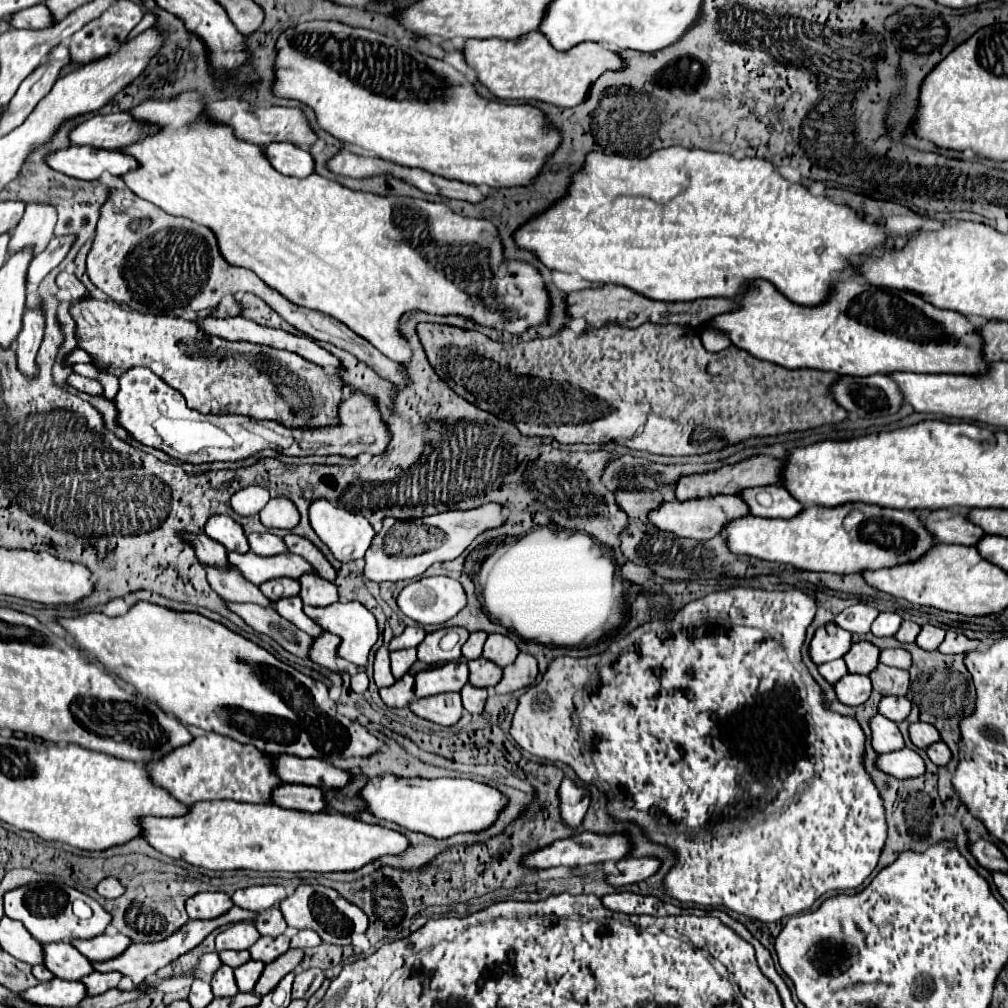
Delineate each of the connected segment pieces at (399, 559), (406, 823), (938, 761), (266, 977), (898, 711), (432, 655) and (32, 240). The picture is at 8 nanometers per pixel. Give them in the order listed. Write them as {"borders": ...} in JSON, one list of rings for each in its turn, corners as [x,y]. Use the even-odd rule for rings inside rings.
{"borders":[[[[485,503],[475,509],[467,511],[443,511],[437,515],[413,519],[413,521],[399,521],[393,517],[383,519],[383,529],[373,537],[371,547],[365,553],[365,569],[363,577],[369,581],[401,581],[401,579],[415,579],[419,577],[431,563],[435,561],[449,561],[459,557],[471,541],[483,533],[485,529],[503,525],[501,505]]],[[[391,773],[381,775],[377,785],[369,779],[357,797],[377,819],[393,821],[409,831],[417,831],[435,839],[447,839],[455,833],[487,829],[507,803],[497,789],[471,779],[397,777]]],[[[943,741],[933,743],[933,745],[927,749],[927,755],[929,755],[929,759],[931,759],[935,765],[947,765],[949,759],[951,759],[951,751],[949,751],[949,747],[947,747]]],[[[289,949],[285,955],[277,957],[273,963],[265,965],[259,981],[255,983],[253,993],[261,995],[261,997],[267,995],[289,971],[293,971],[301,963],[301,959],[303,959],[303,951],[301,949]]],[[[883,697],[879,703],[879,713],[887,719],[899,723],[903,721],[911,711],[911,703],[907,697]]],[[[463,627],[437,629],[437,631],[433,631],[433,633],[427,633],[427,637],[421,641],[421,645],[417,647],[417,657],[419,657],[419,661],[429,663],[429,665],[459,661],[459,659],[461,659],[461,647],[463,647],[463,643],[467,641],[467,637],[469,637],[469,631],[463,629]],[[447,631],[457,631],[457,633],[459,633],[459,643],[457,643],[451,651],[443,651],[443,649],[439,647],[439,641],[441,641],[441,637],[443,637]]],[[[27,203],[25,215],[13,231],[9,241],[9,253],[17,253],[25,245],[35,247],[35,255],[41,253],[53,237],[57,223],[57,207],[51,203]]]]}

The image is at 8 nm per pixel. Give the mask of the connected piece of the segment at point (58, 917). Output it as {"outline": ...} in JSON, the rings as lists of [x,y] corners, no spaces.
{"outline":[[[53,883],[25,885],[25,887],[5,893],[5,915],[9,919],[21,921],[27,927],[27,931],[41,943],[93,939],[95,935],[105,933],[105,929],[113,917],[95,899],[91,899],[89,907],[93,907],[93,917],[85,919],[85,921],[77,919],[71,911],[71,903],[73,903],[73,899],[77,899],[77,895],[83,895],[83,893],[79,893],[77,889],[67,887],[67,885],[53,885]]]}

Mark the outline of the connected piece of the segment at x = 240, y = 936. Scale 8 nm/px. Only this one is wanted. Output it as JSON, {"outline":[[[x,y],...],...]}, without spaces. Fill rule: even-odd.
{"outline":[[[235,923],[217,935],[217,951],[223,949],[249,949],[257,939],[259,931],[251,923]]]}

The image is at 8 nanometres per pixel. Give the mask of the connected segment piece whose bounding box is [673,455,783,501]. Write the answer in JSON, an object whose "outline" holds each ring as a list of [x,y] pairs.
{"outline":[[[755,455],[741,459],[735,465],[725,465],[719,471],[709,471],[709,473],[693,473],[693,475],[683,475],[675,483],[675,497],[681,499],[695,499],[695,497],[705,497],[705,495],[717,495],[717,493],[733,493],[737,495],[741,489],[747,487],[759,487],[759,485],[773,485],[779,483],[779,469],[781,461],[765,455]]]}

